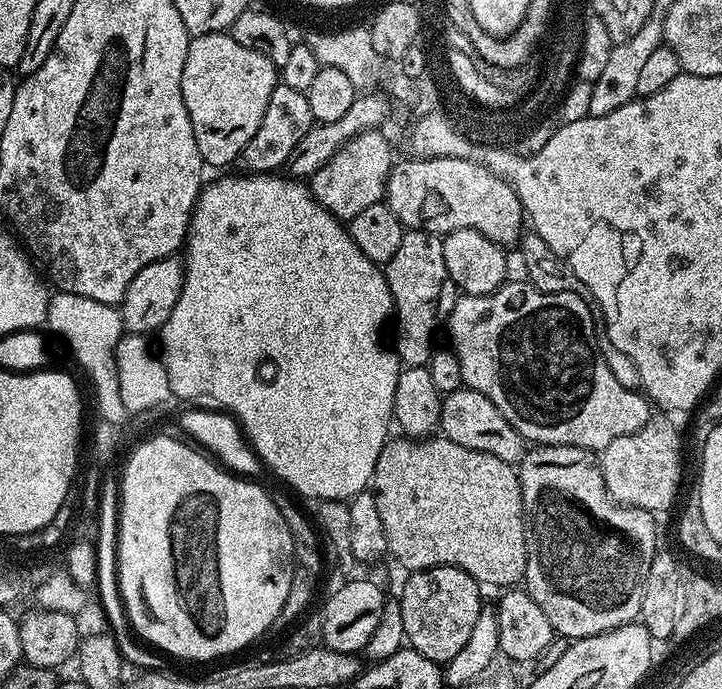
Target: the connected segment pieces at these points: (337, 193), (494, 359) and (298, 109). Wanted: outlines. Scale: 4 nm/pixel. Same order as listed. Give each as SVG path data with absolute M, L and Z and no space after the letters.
M383 131L363 132L350 142L346 142L320 169L310 178L312 196L331 216L341 222L350 222L366 206L374 206L385 199L384 191L388 185L388 175L392 173L394 157Z
M509 279L490 294L461 295L448 315L446 333L452 339L451 351L462 366L464 384L490 398L506 422L510 422L525 441L536 446L561 444L602 450L610 446L614 438L634 434L648 423L648 397L635 388L622 386L618 378L610 374L610 366L606 366L596 336L598 320L589 301L578 292L543 292L527 279L519 279Z
M283 82L277 83L274 94L270 94L266 114L262 114L262 123L258 125L258 130L254 130L254 138L246 142L246 146L236 157L235 167L240 167L237 169L244 174L272 174L283 169L292 159L298 142L306 138L306 134L313 126L308 93L293 90Z

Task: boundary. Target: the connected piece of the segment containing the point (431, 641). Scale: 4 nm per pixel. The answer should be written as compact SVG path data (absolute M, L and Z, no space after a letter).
M450 566L427 568L411 573L407 578L409 580L405 582L398 597L407 643L434 663L447 665L454 654L466 646L470 633L474 631L474 622L478 622L482 607L481 585L470 574Z

